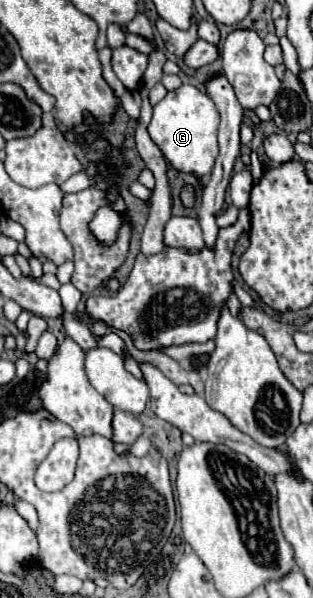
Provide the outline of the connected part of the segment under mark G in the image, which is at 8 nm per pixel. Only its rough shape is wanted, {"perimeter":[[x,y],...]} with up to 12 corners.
{"perimeter":[[193,85],[153,107],[147,131],[175,171],[209,175],[219,111]]}

